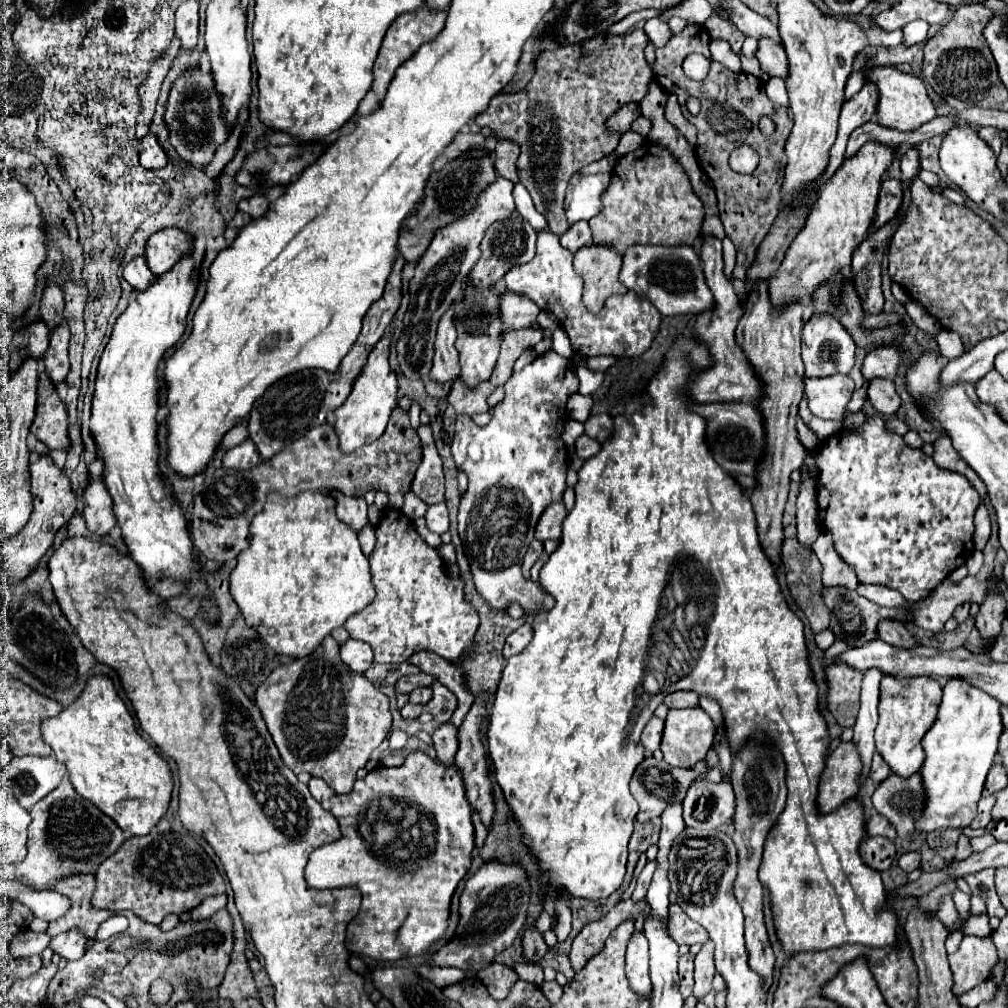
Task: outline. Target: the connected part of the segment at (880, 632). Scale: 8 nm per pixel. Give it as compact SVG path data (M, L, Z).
M883 619L877 623L877 637L883 639L889 645L895 647L913 647L917 645L917 641L909 635L909 631L903 627L901 621L891 621L891 619Z

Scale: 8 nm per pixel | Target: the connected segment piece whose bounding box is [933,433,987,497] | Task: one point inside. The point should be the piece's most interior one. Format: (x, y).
(945, 455)

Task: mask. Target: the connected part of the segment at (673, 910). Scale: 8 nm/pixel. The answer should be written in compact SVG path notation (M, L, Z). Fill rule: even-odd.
M671 905L669 907L669 915L667 915L667 933L673 941L677 941L677 945L703 945L709 935L707 931L693 921L689 915L685 915L685 911L681 911L679 905Z

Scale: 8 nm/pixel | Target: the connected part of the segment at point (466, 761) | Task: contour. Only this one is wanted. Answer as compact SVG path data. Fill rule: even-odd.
M473 703L467 719L463 721L463 725L459 727L459 751L455 755L455 763L457 769L461 773L461 779L465 783L465 793L467 793L467 801L471 805L471 811L477 813L481 817L481 823L489 829L491 827L491 819L495 813L495 805L493 805L493 787L487 779L487 759L485 759L485 749L479 737L479 729L481 729L481 717L483 717L483 705Z

